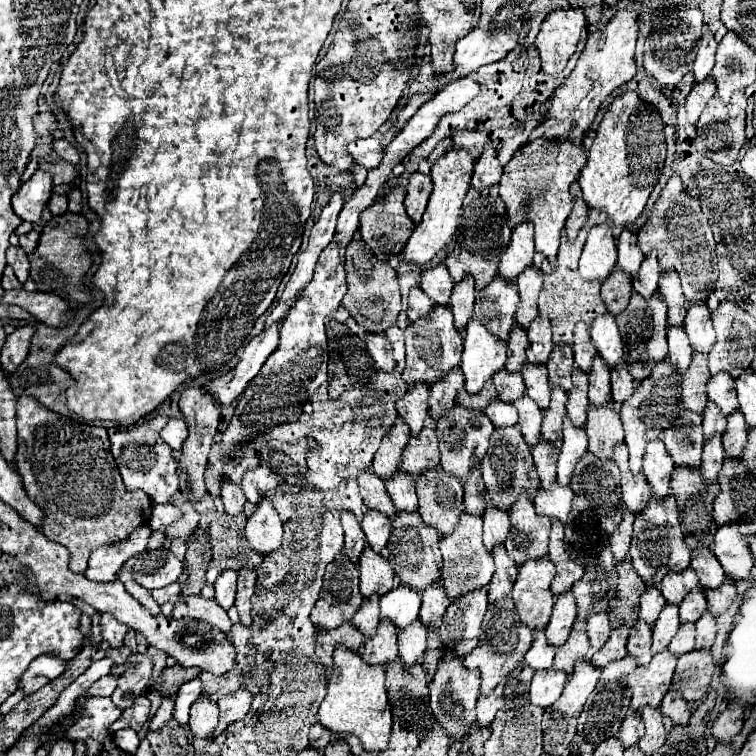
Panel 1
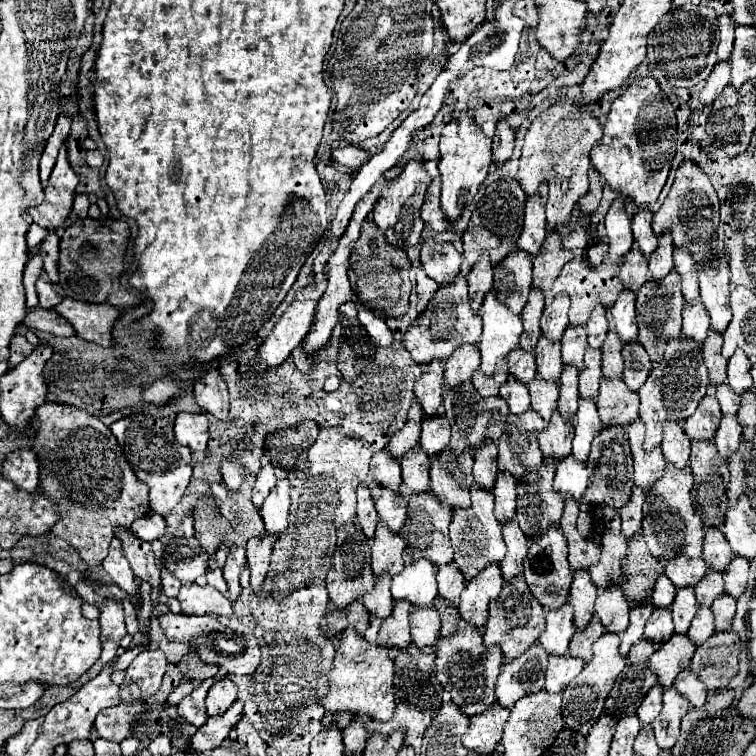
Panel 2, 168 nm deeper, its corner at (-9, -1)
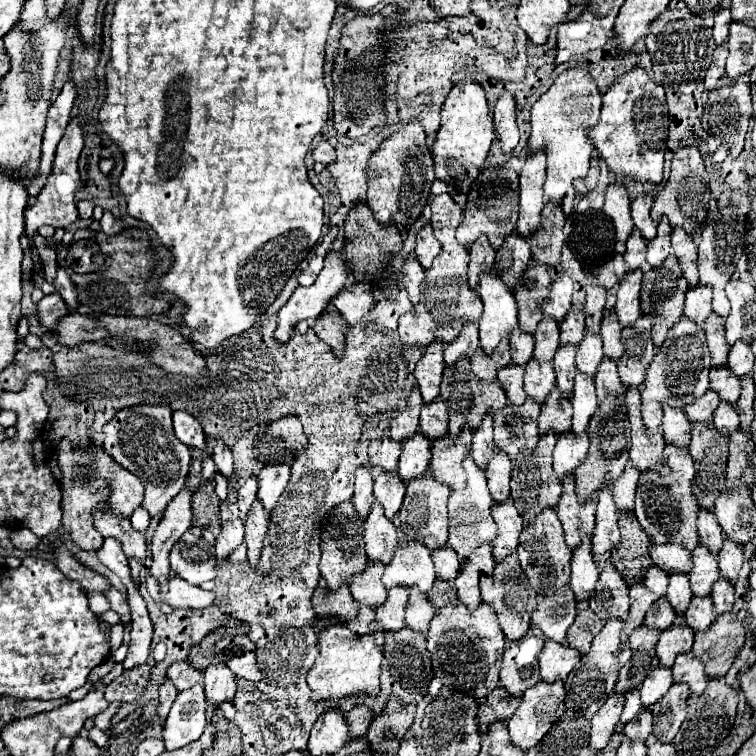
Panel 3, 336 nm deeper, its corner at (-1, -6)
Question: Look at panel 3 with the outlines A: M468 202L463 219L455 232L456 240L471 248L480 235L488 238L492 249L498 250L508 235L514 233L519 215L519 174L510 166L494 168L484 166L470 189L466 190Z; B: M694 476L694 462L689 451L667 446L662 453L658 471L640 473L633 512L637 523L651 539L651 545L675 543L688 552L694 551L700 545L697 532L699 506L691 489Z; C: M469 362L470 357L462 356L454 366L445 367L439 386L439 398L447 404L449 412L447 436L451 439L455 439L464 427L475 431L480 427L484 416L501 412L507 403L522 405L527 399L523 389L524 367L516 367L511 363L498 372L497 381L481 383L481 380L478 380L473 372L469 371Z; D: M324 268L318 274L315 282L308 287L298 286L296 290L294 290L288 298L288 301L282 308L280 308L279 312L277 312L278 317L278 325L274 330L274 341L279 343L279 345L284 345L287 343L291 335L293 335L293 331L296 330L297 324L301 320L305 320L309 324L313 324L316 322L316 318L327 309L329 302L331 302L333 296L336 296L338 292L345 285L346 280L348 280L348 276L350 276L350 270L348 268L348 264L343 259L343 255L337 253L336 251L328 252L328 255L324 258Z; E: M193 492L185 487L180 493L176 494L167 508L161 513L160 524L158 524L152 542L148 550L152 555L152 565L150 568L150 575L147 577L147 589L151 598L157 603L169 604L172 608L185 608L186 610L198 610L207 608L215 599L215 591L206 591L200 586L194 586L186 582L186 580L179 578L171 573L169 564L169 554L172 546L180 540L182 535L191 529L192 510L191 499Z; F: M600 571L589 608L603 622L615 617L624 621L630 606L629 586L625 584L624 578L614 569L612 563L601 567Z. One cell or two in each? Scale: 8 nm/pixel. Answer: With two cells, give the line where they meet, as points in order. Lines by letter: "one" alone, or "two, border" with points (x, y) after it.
A: one
B: one
C: two, border (496, 381), (503, 389), (507, 402)
D: one
E: two, border (151, 574), (162, 591), (167, 589), (168, 578), (172, 574)
F: one

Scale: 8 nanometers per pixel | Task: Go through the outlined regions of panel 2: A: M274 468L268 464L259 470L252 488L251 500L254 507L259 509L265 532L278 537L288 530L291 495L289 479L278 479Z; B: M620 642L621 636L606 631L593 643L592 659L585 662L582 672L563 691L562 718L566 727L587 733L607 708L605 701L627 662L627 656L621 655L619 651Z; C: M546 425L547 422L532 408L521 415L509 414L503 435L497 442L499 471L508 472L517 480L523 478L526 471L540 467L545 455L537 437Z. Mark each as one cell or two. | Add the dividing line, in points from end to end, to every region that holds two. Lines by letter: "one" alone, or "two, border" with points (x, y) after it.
A: two, border (278, 479), (263, 499), (259, 510)
B: one
C: one

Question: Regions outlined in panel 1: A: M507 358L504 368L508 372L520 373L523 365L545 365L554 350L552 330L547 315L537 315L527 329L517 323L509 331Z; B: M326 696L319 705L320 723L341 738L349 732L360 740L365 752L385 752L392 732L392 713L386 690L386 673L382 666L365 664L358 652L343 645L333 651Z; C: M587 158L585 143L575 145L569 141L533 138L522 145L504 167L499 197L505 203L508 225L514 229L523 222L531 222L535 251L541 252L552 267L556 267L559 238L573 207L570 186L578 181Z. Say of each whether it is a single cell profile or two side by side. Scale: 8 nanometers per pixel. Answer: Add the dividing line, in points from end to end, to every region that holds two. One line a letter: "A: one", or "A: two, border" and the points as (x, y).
A: two, border (526, 329), (527, 346), (526, 362)
B: one
C: one

